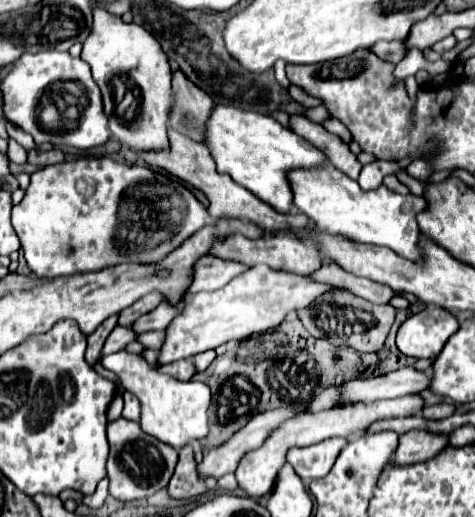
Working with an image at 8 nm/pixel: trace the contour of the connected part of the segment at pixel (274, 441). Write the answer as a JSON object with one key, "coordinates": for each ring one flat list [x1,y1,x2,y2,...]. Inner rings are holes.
{"coordinates":[[404,396,388,402,372,402,372,404,354,404,354,406,342,406,342,408,332,408,332,410,322,410,322,412,312,412,312,414,298,414,286,422,282,422,272,434,264,440,264,444,256,450,250,450,244,454,244,458,238,464,236,470,236,480,238,488,242,488,250,498,260,498,272,492,272,486,276,482,276,474,280,466,286,462,286,452,294,446,310,446,318,444,326,438,342,436,342,438,356,438,360,432,364,432,372,422,382,420,382,418,402,418,402,416,412,416,420,414,424,402,420,396]]}

